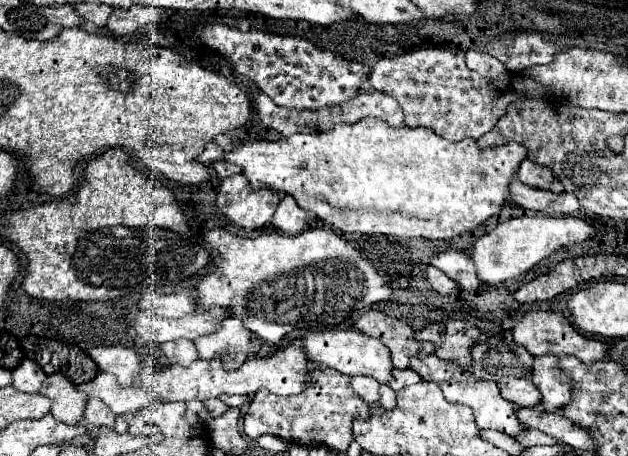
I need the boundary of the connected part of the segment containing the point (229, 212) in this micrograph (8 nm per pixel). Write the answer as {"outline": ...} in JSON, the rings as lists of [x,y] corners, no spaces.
{"outline":[[[243,174],[227,176],[217,194],[217,206],[223,214],[245,230],[263,228],[273,218],[279,200],[279,192],[271,188],[253,190]]]}

